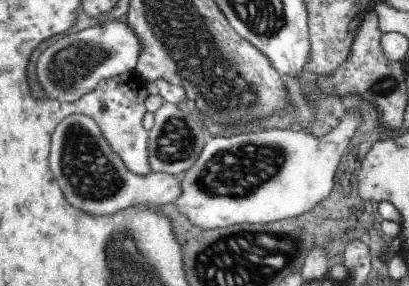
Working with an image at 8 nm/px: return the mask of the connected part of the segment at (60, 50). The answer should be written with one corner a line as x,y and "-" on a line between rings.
113,19
103,24
71,33
50,45
39,56
36,76
46,97
74,102
83,94
92,92
99,82
131,71
140,56
140,39
126,22

